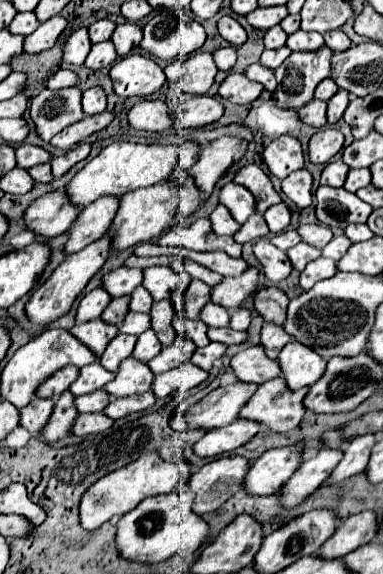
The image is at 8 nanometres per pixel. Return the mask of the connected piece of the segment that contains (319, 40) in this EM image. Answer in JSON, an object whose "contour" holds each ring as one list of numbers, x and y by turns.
{"contour":[[294,32,288,36,286,40,286,46,292,50,292,52,306,52,306,50,318,50,324,46,324,38,322,34,318,32]]}

